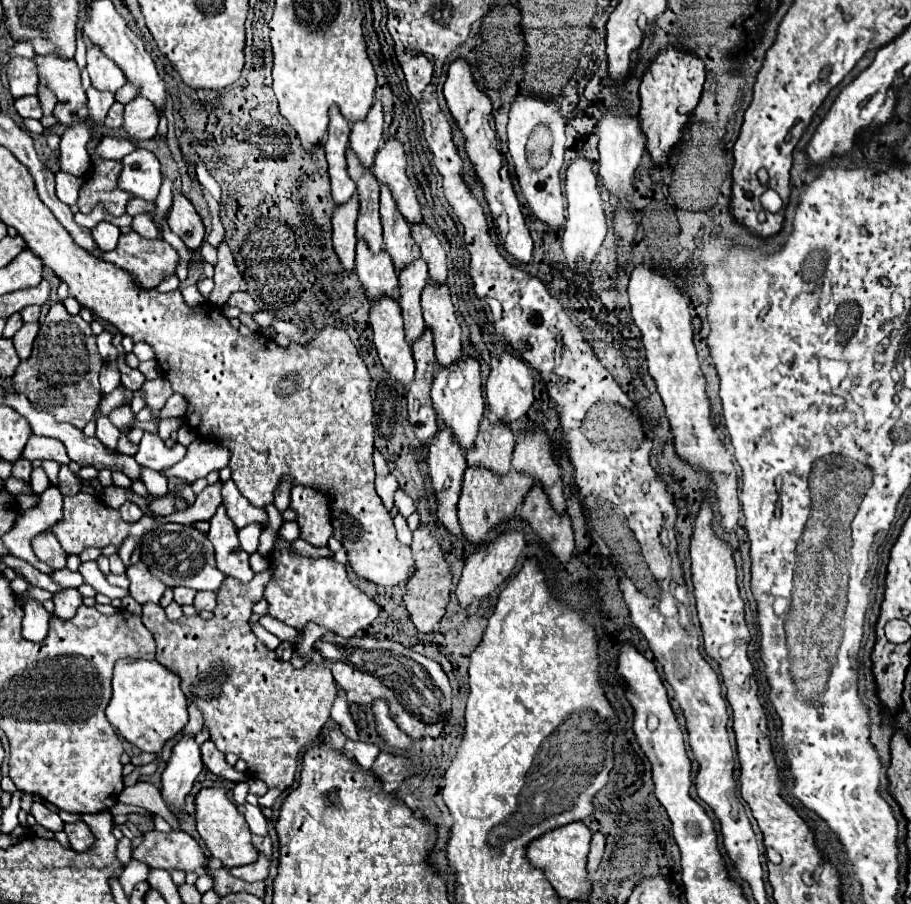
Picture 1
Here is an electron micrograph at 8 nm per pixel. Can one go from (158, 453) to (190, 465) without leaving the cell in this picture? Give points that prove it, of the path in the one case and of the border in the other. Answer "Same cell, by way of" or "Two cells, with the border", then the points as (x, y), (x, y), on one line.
Two cells, with the border (160, 473), (163, 470), (166, 470), (167, 468), (173, 467), (175, 464), (178, 464), (183, 458), (185, 458), (188, 447)

